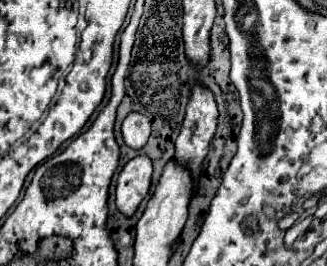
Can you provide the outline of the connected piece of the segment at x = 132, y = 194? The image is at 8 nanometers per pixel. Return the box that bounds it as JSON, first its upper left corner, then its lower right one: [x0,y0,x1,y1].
[117,155,153,217]

